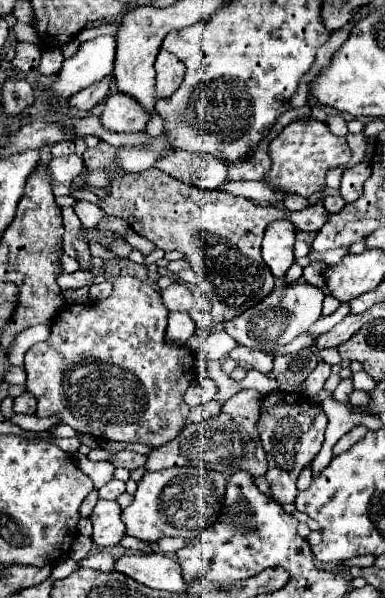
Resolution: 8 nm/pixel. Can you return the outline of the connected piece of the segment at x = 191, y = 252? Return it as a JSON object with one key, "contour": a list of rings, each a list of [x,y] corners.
{"contour":[[[147,169],[147,173],[133,173],[131,177],[123,177],[123,181],[115,181],[115,185],[111,185],[111,189],[107,189],[107,193],[109,193],[109,197],[105,201],[101,201],[101,209],[107,215],[125,219],[137,235],[147,237],[153,245],[161,247],[163,251],[175,249],[187,257],[193,271],[201,277],[203,291],[211,301],[213,321],[223,323],[223,321],[235,319],[239,313],[245,313],[247,309],[255,307],[275,287],[275,277],[273,277],[271,269],[267,269],[267,265],[261,257],[261,239],[263,239],[265,227],[275,219],[287,219],[303,233],[317,233],[325,221],[325,215],[327,215],[323,204],[325,197],[338,194],[339,191],[326,185],[315,205],[307,205],[301,211],[287,211],[287,209],[279,209],[275,205],[255,205],[245,197],[235,197],[225,191],[195,189],[191,185],[183,185],[181,181],[175,181],[171,175],[167,175],[159,169]]]}

